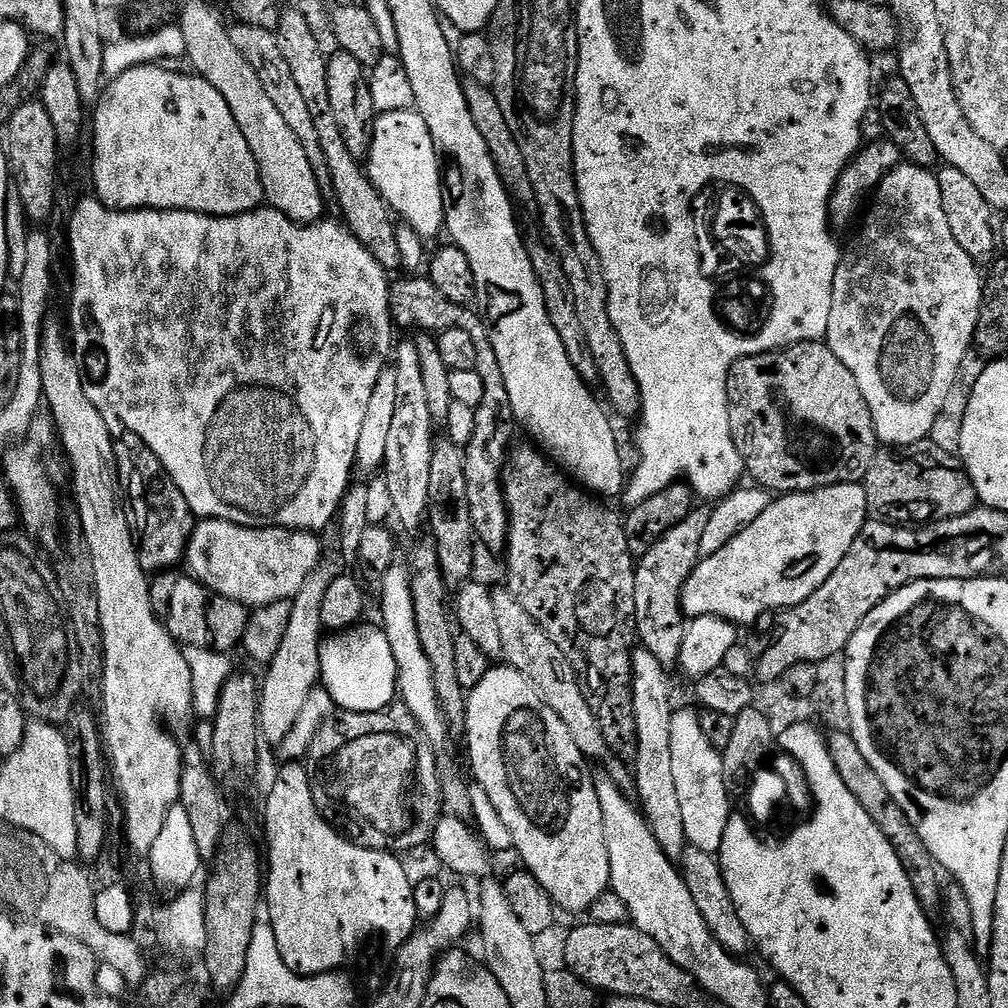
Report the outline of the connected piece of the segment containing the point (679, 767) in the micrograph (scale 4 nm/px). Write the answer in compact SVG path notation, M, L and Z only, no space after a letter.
M677 707L670 722L670 759L674 761L674 782L678 785L678 802L682 805L682 822L686 822L689 845L709 853L719 853L730 819L728 796L730 789L724 781L721 753L702 734L700 712L695 707Z

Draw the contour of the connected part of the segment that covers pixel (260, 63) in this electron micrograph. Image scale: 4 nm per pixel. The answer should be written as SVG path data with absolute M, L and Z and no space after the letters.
M241 23L233 25L229 31L234 46L250 62L250 66L258 74L258 79L265 93L281 113L285 123L290 126L296 138L300 140L316 176L319 188L323 192L331 191L332 183L330 182L329 167L326 165L326 156L322 151L322 146L319 145L318 133L315 131L314 121L311 120L310 109L307 108L307 103L304 101L302 93L299 92L298 85L295 84L295 79L291 75L291 69L287 65L286 58L283 57L280 40L275 32L270 32L264 27Z

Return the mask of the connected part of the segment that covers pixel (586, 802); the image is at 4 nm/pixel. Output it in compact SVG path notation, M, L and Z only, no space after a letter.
M492 666L489 667L486 678L482 678L482 682L478 682L478 686L467 693L462 725L463 732L465 738L468 739L468 764L472 767L473 776L471 779L480 784L482 790L486 790L490 802L494 802L494 810L498 810L498 814L502 814L502 822L506 822L506 830L510 830L512 835L512 848L514 852L520 855L520 860L524 863L521 865L534 878L538 878L538 882L542 882L546 894L550 894L550 898L555 902L557 909L564 911L565 908L568 912L587 913L591 909L592 903L602 893L609 891L612 883L610 854L606 850L606 834L602 830L602 806L598 802L594 772L588 769L589 757L584 756L582 750L578 750L578 742L570 734L566 722L562 722L562 718L558 718L558 714L554 714L554 710L550 710L550 706L546 706L546 702L540 696L538 689L517 668Z

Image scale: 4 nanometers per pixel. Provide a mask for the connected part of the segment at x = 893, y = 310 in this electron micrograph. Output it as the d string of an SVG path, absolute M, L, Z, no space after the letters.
M901 162L894 171L886 174L886 178L876 187L874 195L870 200L870 207L867 209L868 221L864 229L856 236L852 249L845 251L840 258L840 265L834 274L834 286L832 287L832 301L830 302L830 326L826 343L828 349L854 374L854 382L858 382L858 390L862 390L862 398L866 398L866 406L870 406L870 414L874 422L877 441L881 445L894 448L905 448L911 444L917 444L920 440L927 440L933 434L932 427L956 384L956 375L968 356L968 348L973 347L976 338L976 327L978 326L978 314L980 303L984 297L984 280L981 269L975 260L958 246L954 234L950 230L950 222L946 219L946 210L942 210L942 190L936 181L936 172L921 168L919 164Z

